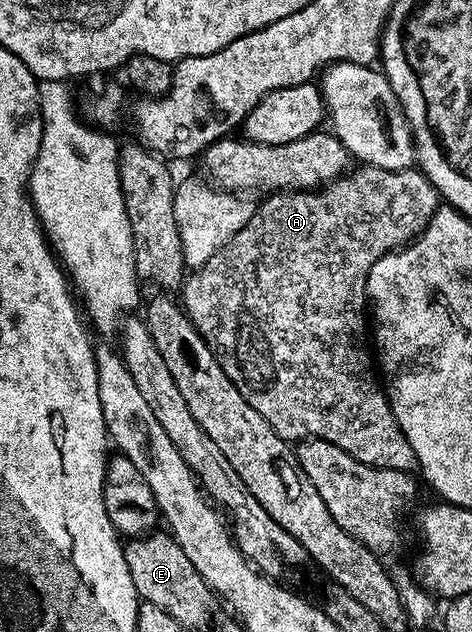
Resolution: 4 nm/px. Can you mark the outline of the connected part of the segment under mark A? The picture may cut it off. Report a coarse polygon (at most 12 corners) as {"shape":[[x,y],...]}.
{"shape":[[422,171],[280,190],[181,307],[282,440],[414,473],[367,279]]}

